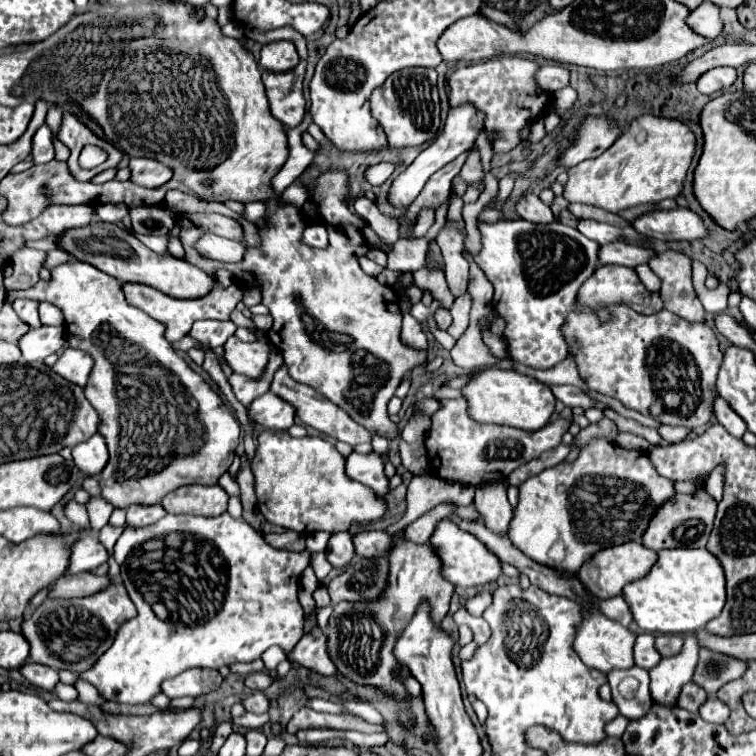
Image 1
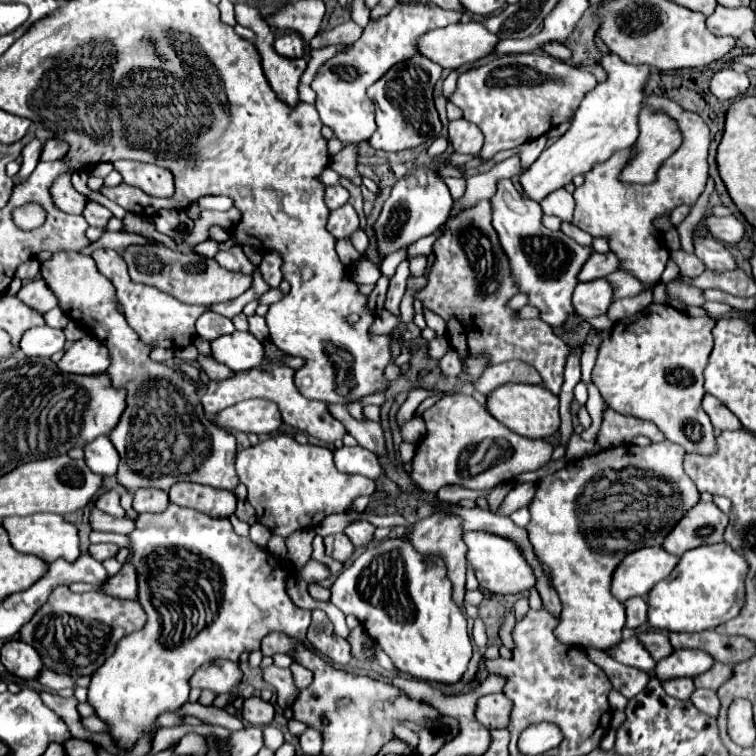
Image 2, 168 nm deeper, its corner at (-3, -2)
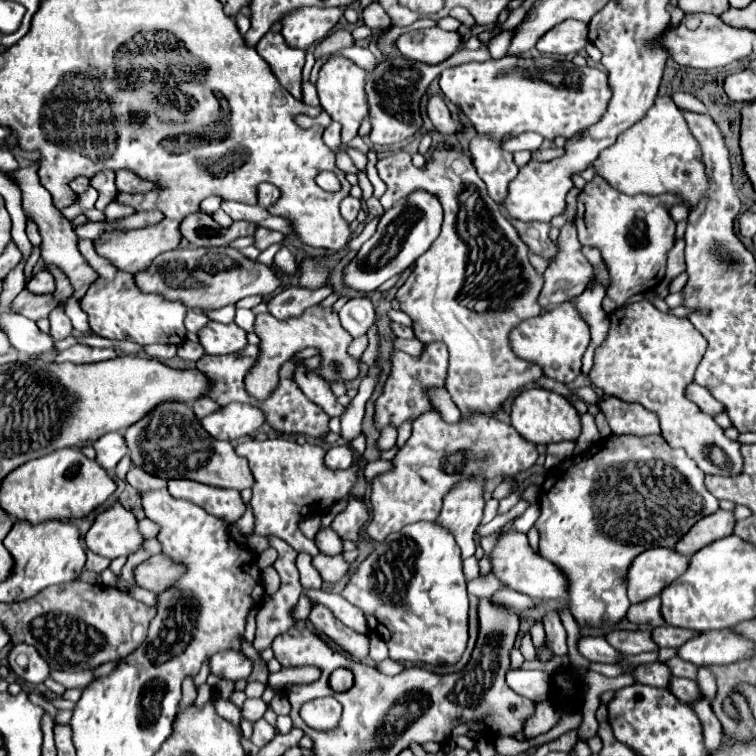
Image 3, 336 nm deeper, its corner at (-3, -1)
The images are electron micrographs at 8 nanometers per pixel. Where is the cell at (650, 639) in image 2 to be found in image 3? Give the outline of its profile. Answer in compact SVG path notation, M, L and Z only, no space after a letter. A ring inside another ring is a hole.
M608 630L604 638L624 656L658 650L650 630Z

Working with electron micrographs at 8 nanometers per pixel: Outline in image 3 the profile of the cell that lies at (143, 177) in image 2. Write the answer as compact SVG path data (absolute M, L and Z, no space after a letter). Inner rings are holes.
M118 170L116 188L118 188L118 192L148 192L148 190L154 190L156 186L134 176L130 170Z

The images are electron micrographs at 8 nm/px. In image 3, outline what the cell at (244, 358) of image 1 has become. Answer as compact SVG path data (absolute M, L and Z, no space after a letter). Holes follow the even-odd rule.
M210 322L198 332L198 340L206 354L234 354L242 350L246 342L246 332L232 324Z

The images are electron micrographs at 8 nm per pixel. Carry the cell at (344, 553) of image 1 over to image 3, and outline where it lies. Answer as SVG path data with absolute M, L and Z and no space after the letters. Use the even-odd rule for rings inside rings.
M332 528L318 530L314 542L316 542L316 546L320 548L322 554L328 554L328 556L342 554L342 540L340 540L340 536L336 536L336 532Z

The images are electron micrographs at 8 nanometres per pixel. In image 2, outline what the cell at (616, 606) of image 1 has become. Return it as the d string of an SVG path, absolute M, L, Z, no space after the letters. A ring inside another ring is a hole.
M632 597L628 601L624 601L624 607L626 607L626 627L634 629L634 627L640 627L646 623L646 601L642 597Z

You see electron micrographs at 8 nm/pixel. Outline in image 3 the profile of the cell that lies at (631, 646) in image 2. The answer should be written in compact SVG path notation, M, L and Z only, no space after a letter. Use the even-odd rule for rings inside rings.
M586 636L578 640L578 652L588 662L616 662L618 652L606 642L604 636Z

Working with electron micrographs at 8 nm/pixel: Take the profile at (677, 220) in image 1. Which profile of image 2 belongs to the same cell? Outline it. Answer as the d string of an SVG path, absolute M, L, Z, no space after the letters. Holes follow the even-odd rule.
M738 215L704 217L702 221L704 221L704 225L708 225L708 233L712 233L712 237L716 237L718 241L724 241L728 245L738 243L744 235L744 229L746 229L746 221Z

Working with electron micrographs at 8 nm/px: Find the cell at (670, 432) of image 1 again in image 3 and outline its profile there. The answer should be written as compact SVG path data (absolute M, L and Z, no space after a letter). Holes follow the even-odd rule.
M608 398L600 404L602 412L606 414L606 420L616 434L658 434L660 424L656 420L656 414L646 410L640 404L628 404L618 398Z

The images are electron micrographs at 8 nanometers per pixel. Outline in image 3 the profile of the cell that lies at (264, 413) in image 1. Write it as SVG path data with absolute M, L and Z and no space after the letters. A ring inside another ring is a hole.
M228 404L202 420L204 430L216 440L238 440L250 436L264 424L262 410L250 404Z

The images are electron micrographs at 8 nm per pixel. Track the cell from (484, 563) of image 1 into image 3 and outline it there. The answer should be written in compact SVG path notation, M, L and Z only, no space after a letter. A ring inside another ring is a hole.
M510 530L504 536L500 536L490 558L492 558L492 570L500 578L500 582L516 592L522 592L538 600L558 600L568 596L568 578L564 576L564 572L550 560L542 558L540 552L534 552L528 544L526 534Z

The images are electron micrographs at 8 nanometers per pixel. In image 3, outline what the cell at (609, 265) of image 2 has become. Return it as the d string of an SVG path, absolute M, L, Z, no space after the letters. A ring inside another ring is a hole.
M566 222L560 230L560 252L552 264L548 264L544 276L544 288L540 292L538 304L542 308L562 304L584 292L586 284L594 280L594 272L586 256L580 252L580 242L576 236L574 222Z

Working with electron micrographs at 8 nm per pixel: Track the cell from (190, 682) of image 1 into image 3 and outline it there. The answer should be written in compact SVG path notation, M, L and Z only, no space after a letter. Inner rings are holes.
M218 652L216 656L212 656L210 666L214 674L236 682L240 678L250 676L254 662L248 660L248 656L244 656L242 652Z

